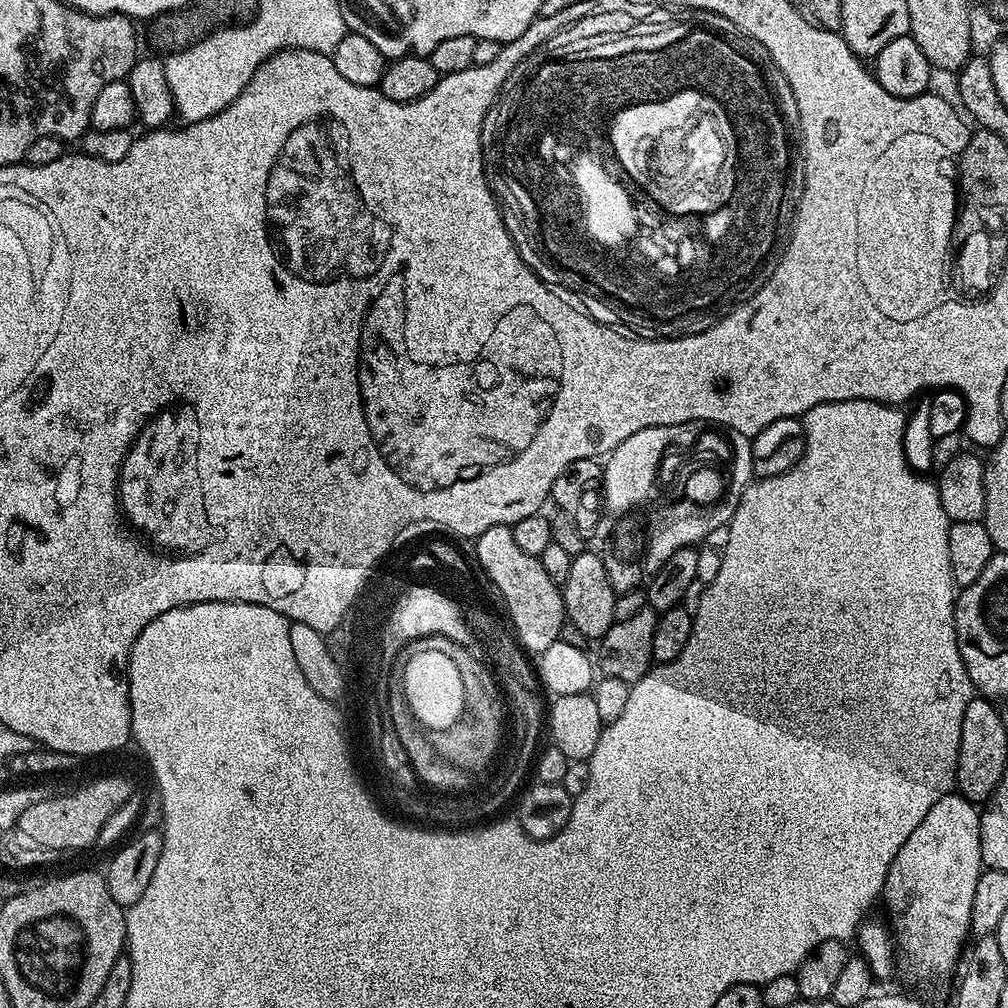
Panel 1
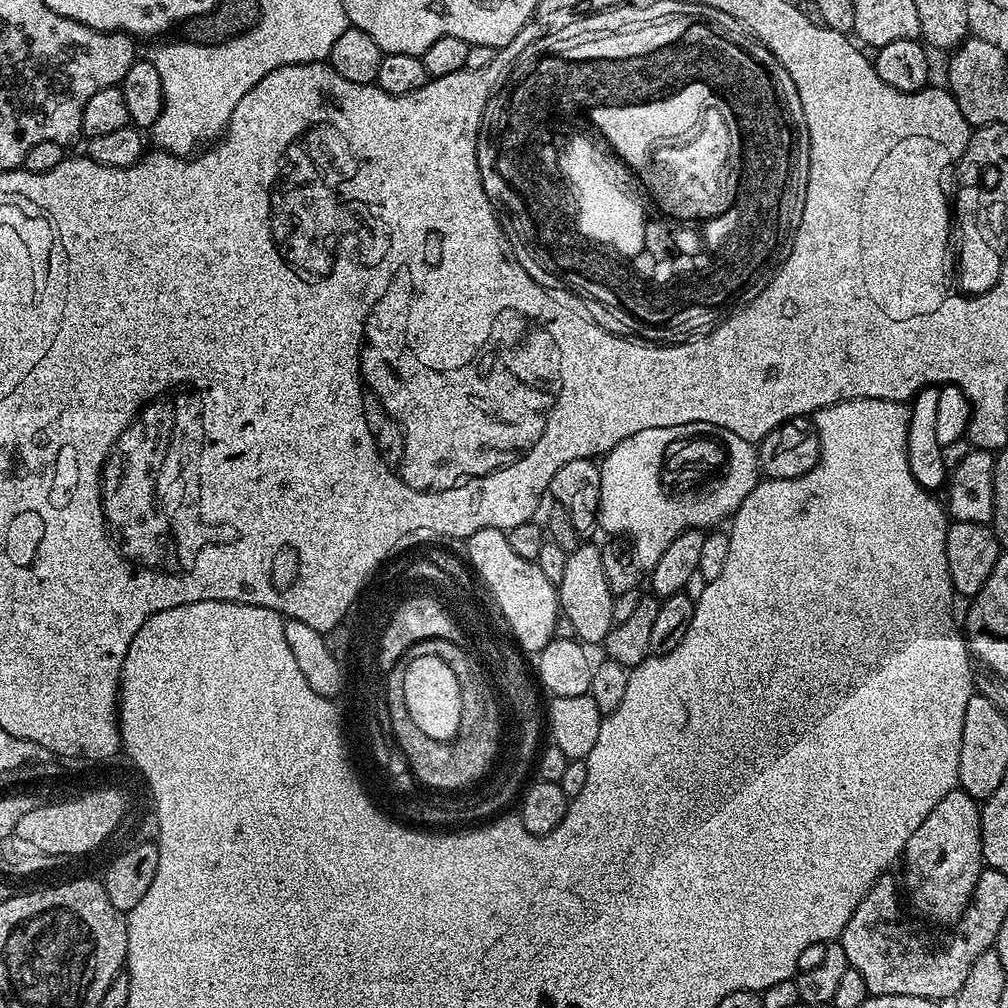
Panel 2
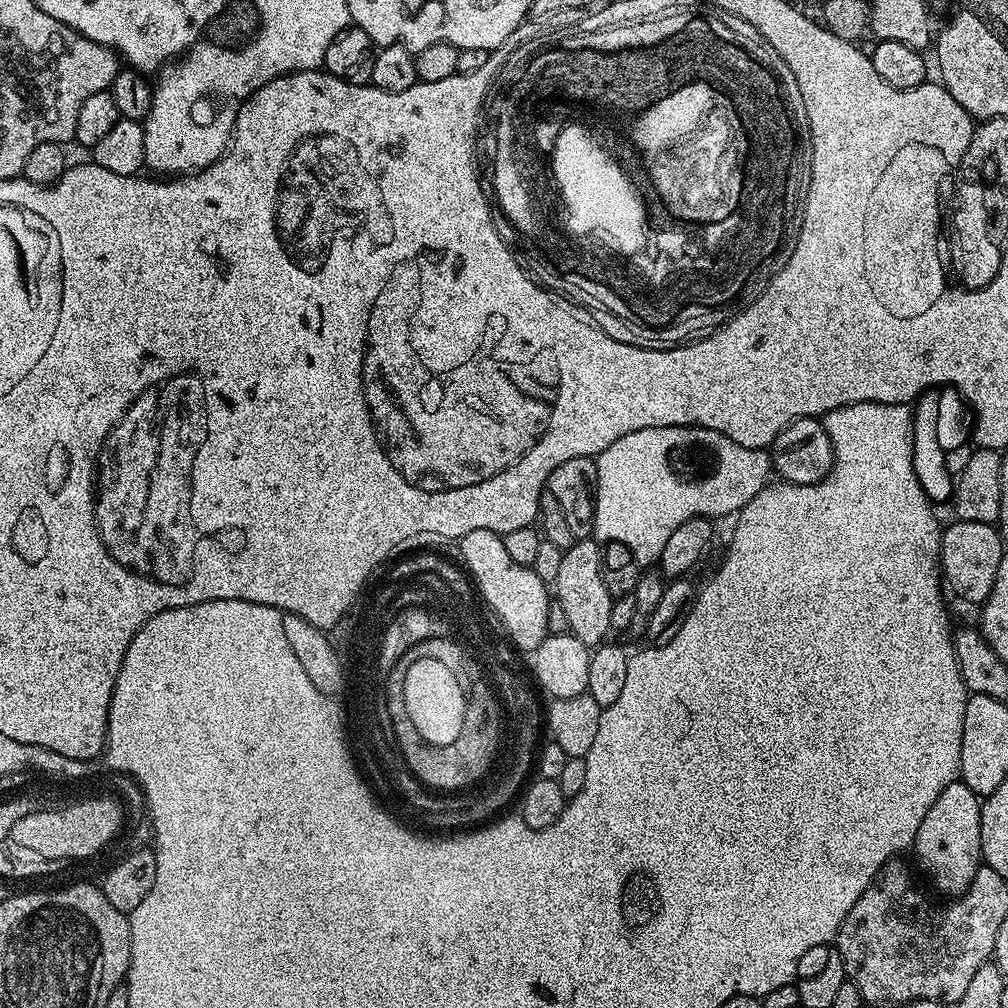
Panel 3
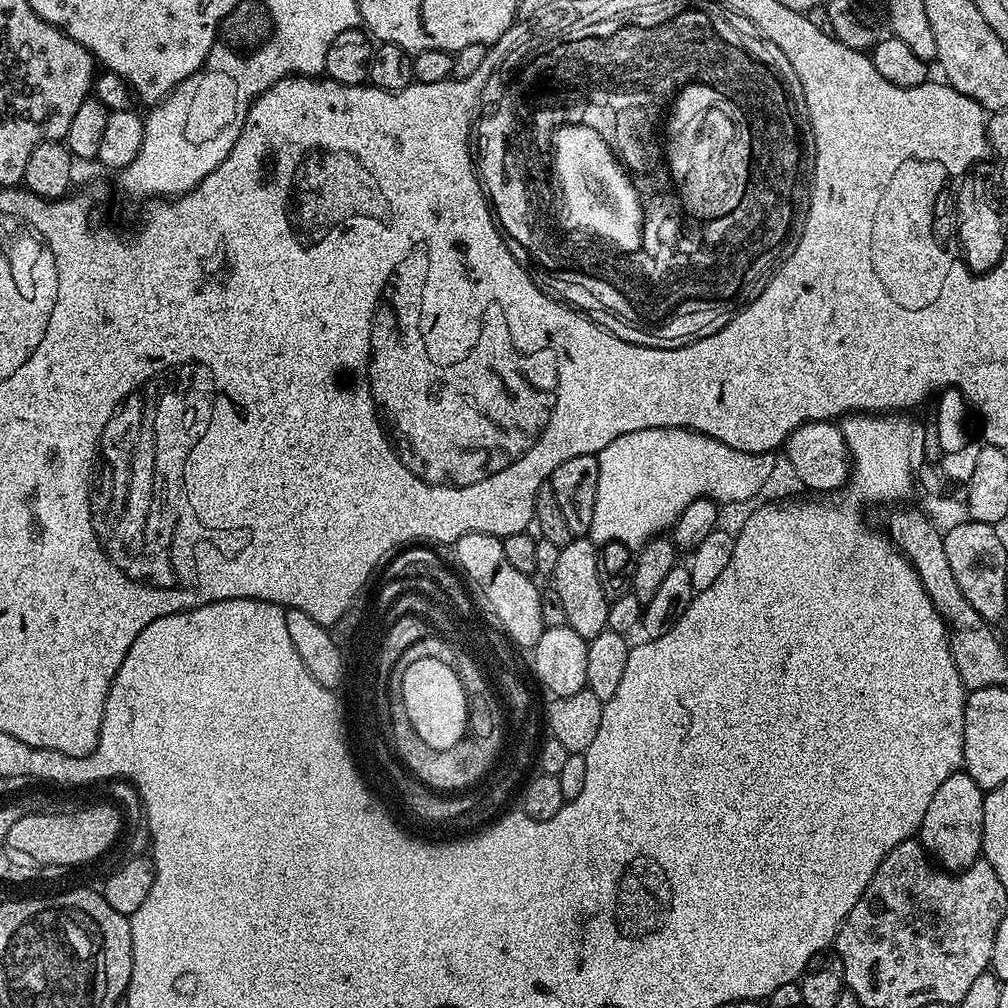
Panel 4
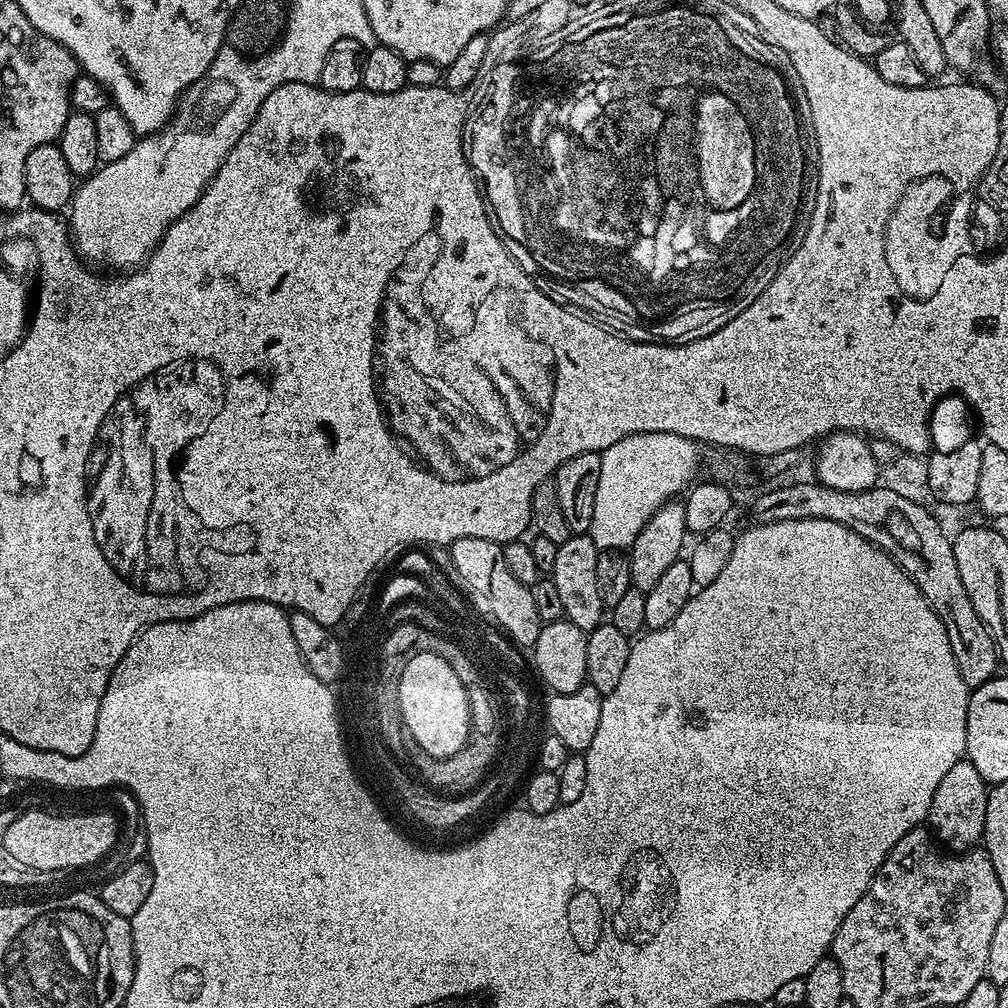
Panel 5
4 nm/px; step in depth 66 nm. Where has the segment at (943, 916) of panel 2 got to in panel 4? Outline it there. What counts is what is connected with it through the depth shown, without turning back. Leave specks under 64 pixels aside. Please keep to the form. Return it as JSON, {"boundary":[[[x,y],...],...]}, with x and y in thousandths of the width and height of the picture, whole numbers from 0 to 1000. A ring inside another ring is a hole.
{"boundary":[[[949,764],[944,766],[927,784],[927,792],[923,792],[923,800],[919,804],[919,812],[915,812],[911,832],[917,839],[917,844],[927,850],[932,860],[950,865],[960,861],[967,853],[973,852],[976,836],[974,835],[974,808],[976,807],[977,783],[966,776],[959,766]]]}

